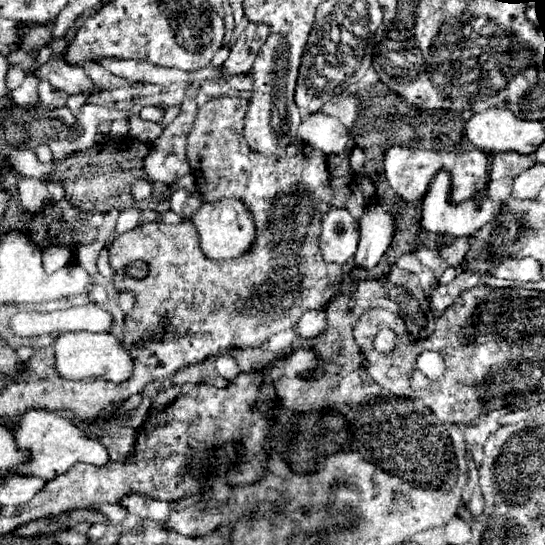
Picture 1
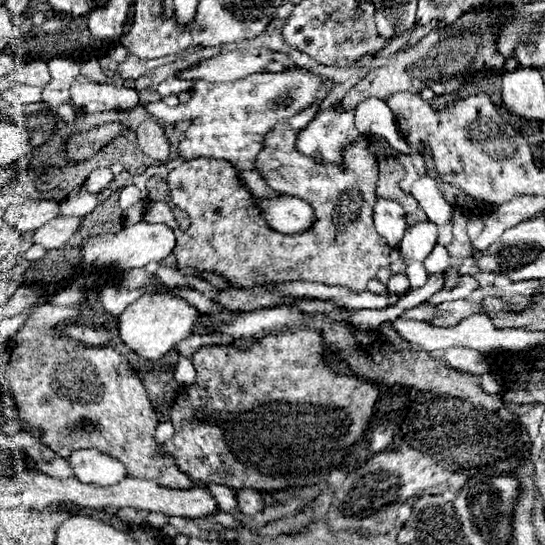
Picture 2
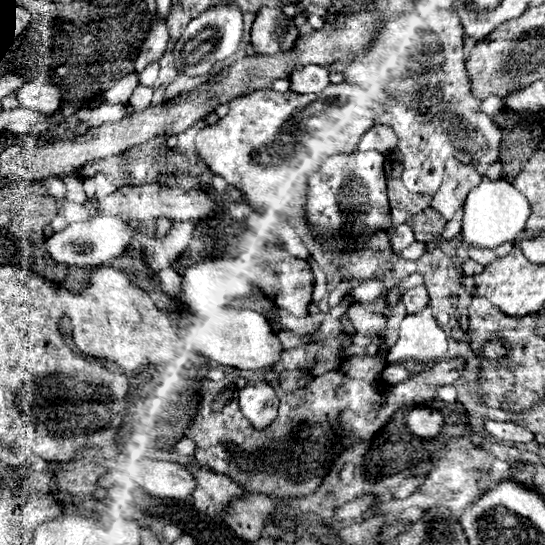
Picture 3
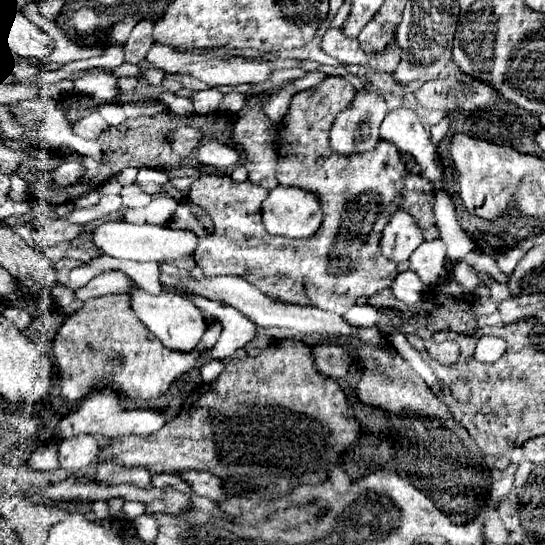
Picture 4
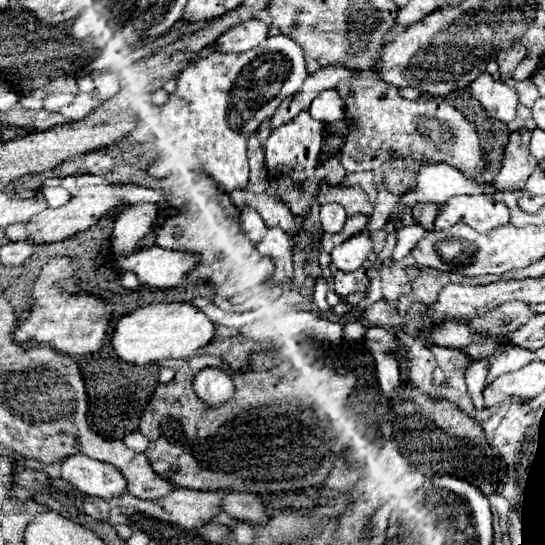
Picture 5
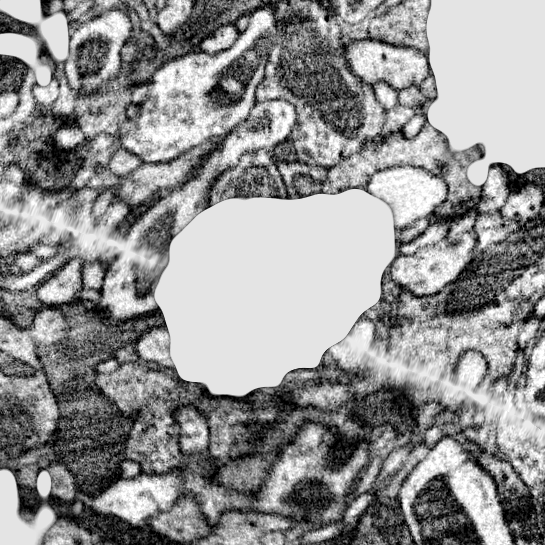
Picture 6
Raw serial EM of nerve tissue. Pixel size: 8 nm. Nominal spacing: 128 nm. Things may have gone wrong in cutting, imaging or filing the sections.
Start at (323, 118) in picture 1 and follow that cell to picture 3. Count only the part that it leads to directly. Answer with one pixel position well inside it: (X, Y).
(380, 138)

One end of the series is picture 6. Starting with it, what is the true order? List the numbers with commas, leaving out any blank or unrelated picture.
6, 3, 5, 2, 4, 1

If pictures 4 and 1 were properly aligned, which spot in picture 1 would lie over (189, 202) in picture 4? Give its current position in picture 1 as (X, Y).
(123, 238)

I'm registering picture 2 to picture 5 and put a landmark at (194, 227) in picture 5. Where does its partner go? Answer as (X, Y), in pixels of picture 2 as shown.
(191, 211)

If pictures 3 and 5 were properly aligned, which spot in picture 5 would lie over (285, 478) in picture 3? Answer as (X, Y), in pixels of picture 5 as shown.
(264, 472)

